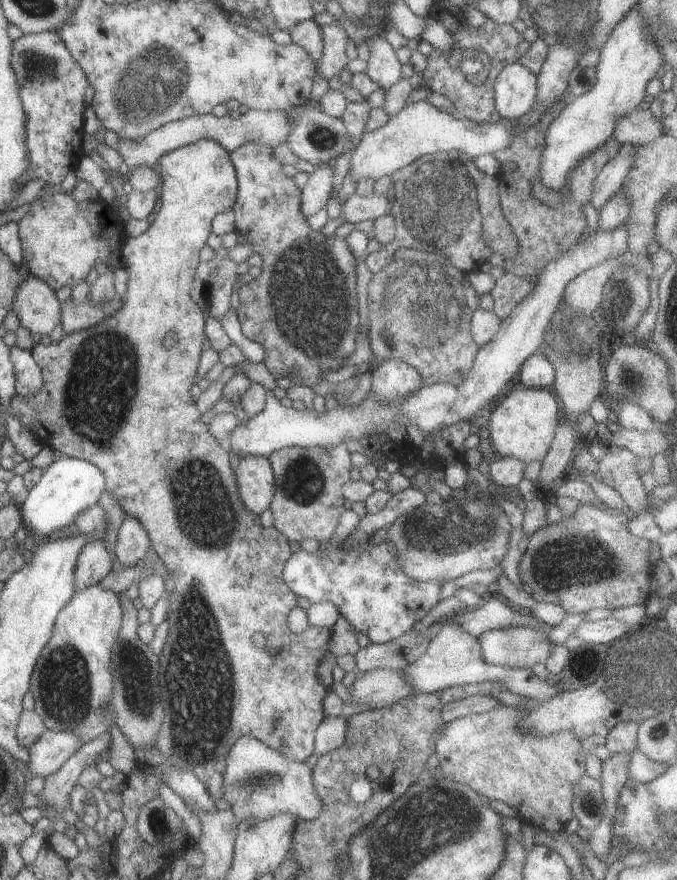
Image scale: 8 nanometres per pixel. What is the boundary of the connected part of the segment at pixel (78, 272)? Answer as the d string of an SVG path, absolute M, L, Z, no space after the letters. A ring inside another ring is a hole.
M53 192L46 198L36 198L28 212L17 221L17 238L21 242L21 254L27 263L31 277L43 280L51 290L56 291L62 286L70 289L84 280L95 264L108 264L111 254L119 254L120 245L126 239L123 223L117 216L117 206L106 204L100 198L86 201L75 201L69 193Z

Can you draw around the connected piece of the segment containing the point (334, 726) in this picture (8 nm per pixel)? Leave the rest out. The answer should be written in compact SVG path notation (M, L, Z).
M324 716L319 726L314 730L312 753L321 756L343 744L346 736L346 718L341 716Z

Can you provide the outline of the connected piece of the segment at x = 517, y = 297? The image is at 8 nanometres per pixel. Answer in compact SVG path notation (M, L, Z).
M504 272L494 280L493 288L488 292L493 300L492 311L495 316L503 319L523 300L531 290L535 283L531 282L526 277L519 278L513 276L509 272Z

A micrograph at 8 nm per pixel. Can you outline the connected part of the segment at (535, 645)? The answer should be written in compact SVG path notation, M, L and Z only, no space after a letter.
M531 626L495 628L479 634L476 639L481 651L481 660L485 664L507 666L507 668L530 668L534 664L544 664L549 656L549 648L554 645L547 639L547 632L535 630Z

